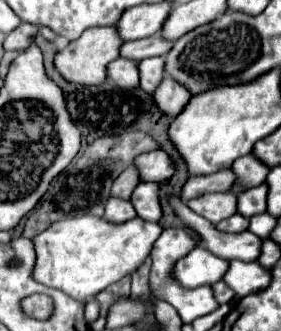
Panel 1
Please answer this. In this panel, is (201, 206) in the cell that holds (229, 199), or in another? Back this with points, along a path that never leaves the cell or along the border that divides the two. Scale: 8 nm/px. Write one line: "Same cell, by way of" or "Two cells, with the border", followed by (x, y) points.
Same cell, by way of (214, 201)

